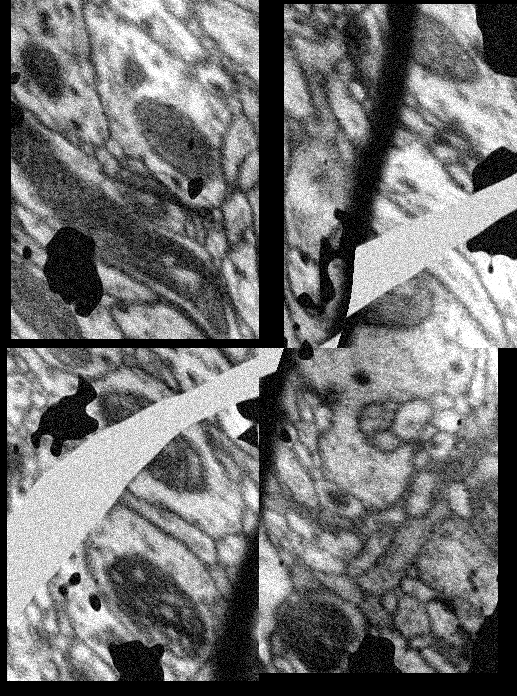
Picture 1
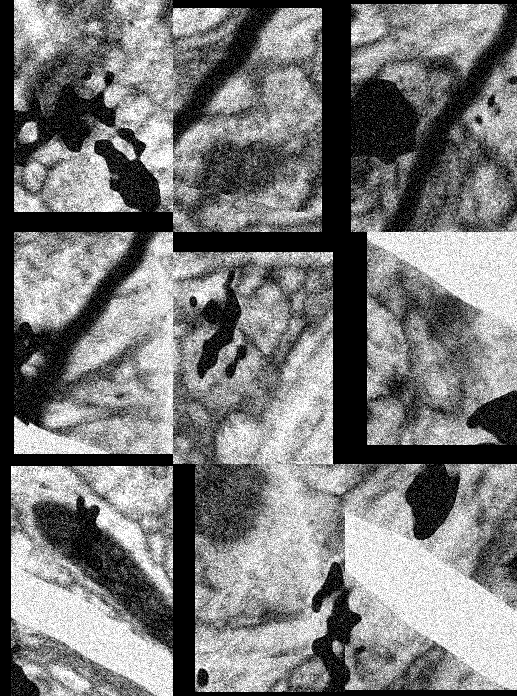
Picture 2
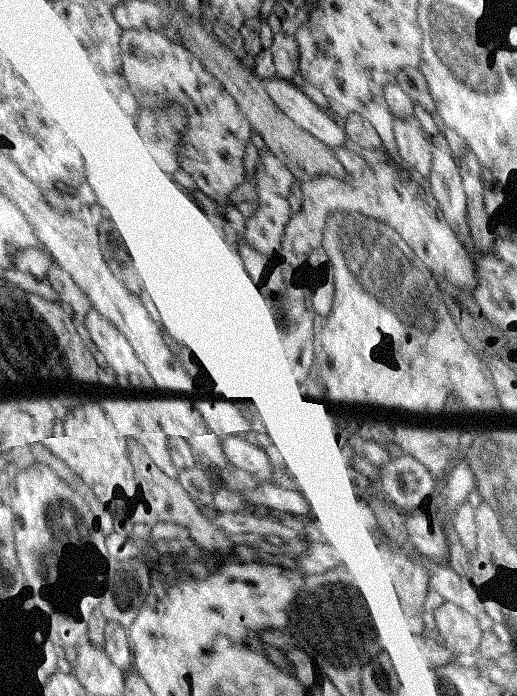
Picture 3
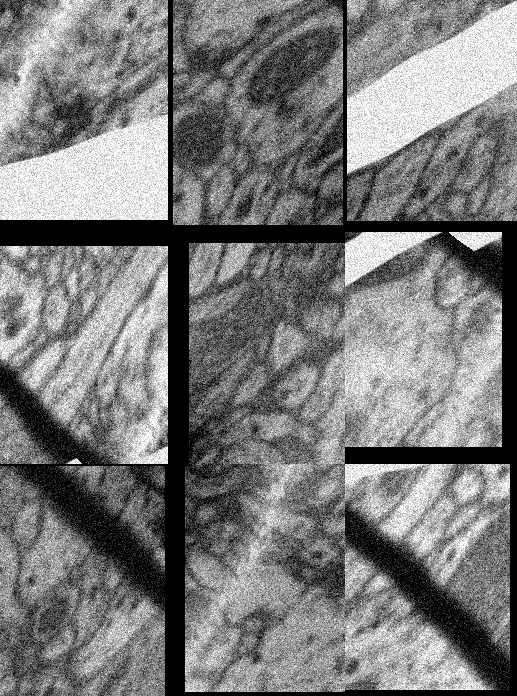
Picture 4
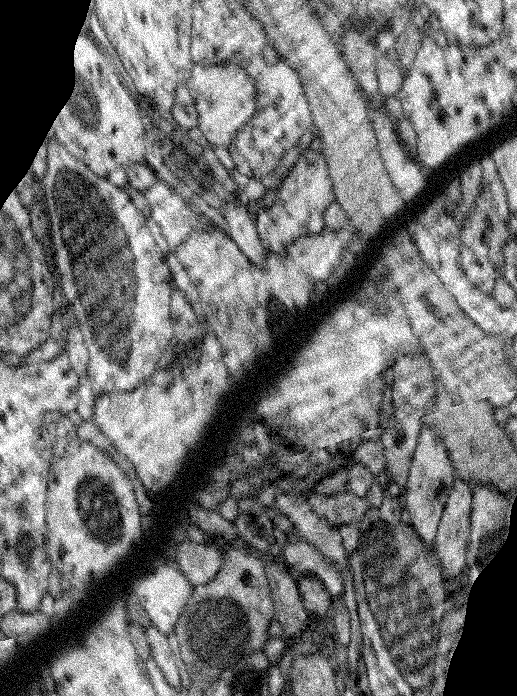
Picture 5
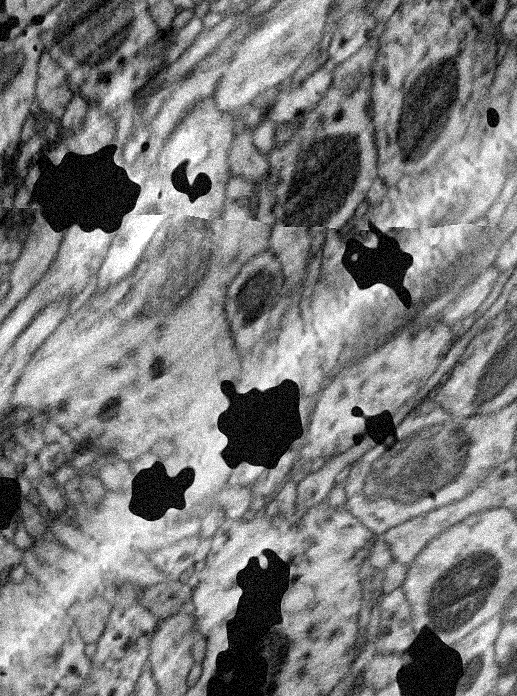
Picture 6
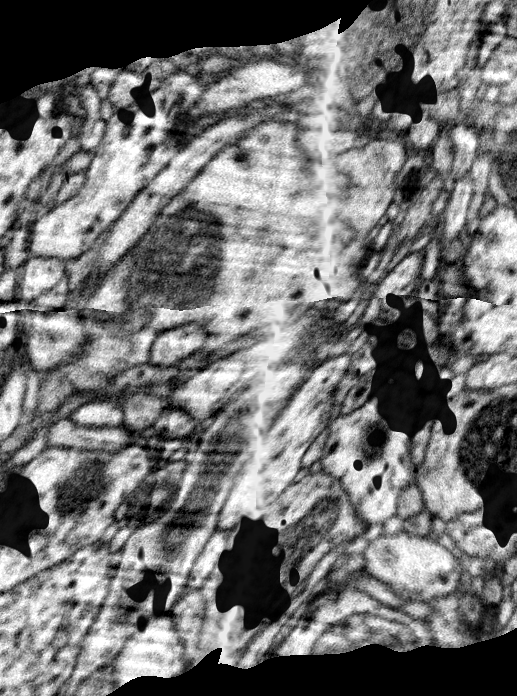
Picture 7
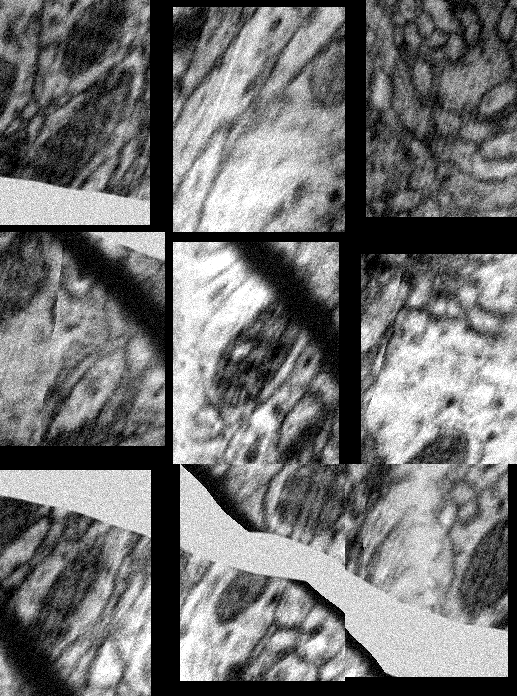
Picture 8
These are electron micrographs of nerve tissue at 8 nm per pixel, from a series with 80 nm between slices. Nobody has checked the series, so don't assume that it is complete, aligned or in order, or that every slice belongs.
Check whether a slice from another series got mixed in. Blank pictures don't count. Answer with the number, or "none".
2

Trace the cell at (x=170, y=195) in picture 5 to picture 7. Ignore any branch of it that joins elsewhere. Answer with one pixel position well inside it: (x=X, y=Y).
(x=214, y=548)

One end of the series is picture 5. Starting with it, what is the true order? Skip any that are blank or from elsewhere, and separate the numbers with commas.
5, 4, 3, 7, 1, 8, 6

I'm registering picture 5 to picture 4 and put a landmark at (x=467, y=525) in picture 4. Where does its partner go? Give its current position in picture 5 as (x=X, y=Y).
(x=125, y=199)

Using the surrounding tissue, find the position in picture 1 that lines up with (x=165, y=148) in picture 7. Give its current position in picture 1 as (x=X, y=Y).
(x=510, y=311)

